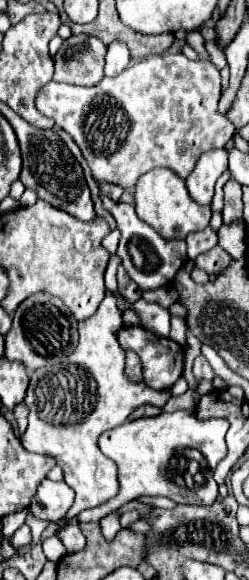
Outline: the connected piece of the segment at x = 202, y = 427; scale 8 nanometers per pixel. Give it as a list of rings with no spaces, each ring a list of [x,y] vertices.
[[[163,411],[157,417],[127,421],[115,429],[105,431],[99,437],[99,449],[117,463],[121,491],[105,505],[79,513],[77,519],[99,523],[101,517],[117,511],[121,505],[141,495],[169,497],[179,505],[213,505],[219,497],[213,469],[227,453],[227,429],[229,421],[219,417],[201,421],[193,411]]]

